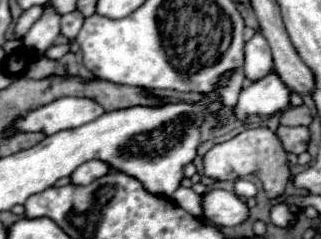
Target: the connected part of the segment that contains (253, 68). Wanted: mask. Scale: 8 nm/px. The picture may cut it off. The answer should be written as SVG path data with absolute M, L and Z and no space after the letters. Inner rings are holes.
M257 30L255 36L245 44L245 76L249 80L261 80L267 76L273 68L273 58L271 58L271 48L265 40L265 36Z

